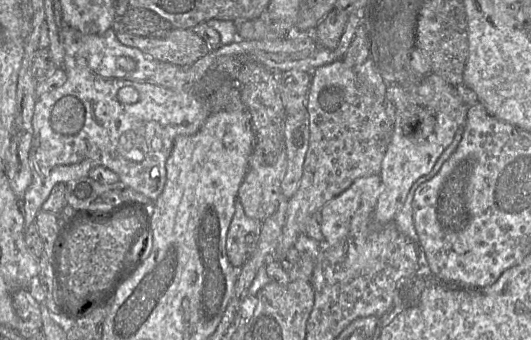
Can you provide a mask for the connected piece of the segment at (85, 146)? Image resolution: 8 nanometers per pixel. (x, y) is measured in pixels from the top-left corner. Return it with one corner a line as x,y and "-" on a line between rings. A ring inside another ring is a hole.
63,20
63,44
65,47
65,60
63,68
67,74
67,80
61,87
52,90
40,96
35,104
35,110
32,119
33,138
31,148
29,151
29,162
32,172
32,182
27,188
24,197
20,202
20,209
24,216
25,231
31,223
36,219
37,214
41,211
42,204
50,195
54,186
58,183
67,183
72,180
77,180
82,177
88,176
89,171
96,166
104,166
118,174
120,181
127,186
140,192
150,198
153,202
161,195
166,183
166,161
171,154
174,140
180,135
193,135
197,133
205,123
206,119
215,110
215,90
222,82
234,83
236,70
241,66
241,63
250,60
246,58
237,58
234,60
221,61
214,70
213,76
209,76
209,81
214,81
210,86
207,82
195,80
195,77
190,77
187,73
187,67
177,66
171,63
157,61
149,56
146,56
142,51
137,48
123,45
118,40
113,28
108,29
101,35
97,34
84,34
77,29
70,27
-
119,57
129,57
136,62
136,68
133,71
125,71
117,66

